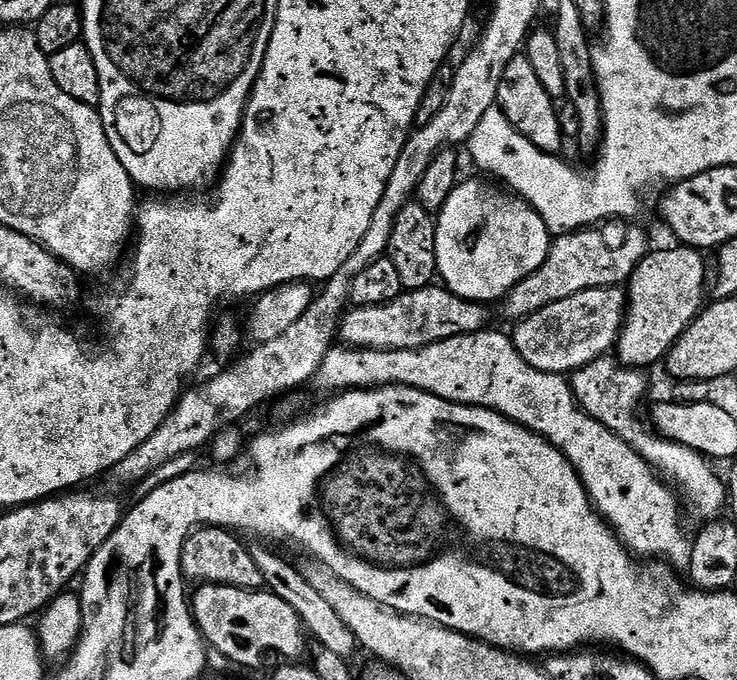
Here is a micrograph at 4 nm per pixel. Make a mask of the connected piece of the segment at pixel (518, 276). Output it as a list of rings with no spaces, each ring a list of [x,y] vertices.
[[[466,180],[457,183],[454,194],[446,198],[446,206],[442,206],[436,216],[436,270],[443,287],[462,299],[500,302],[513,286],[522,282],[522,278],[534,274],[534,270],[546,262],[553,237],[546,222],[542,222],[540,215],[528,205],[527,200],[521,200],[519,196],[495,183],[492,185],[483,184],[480,180]]]

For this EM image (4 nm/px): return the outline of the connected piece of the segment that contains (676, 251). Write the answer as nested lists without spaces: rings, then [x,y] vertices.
[[[687,246],[676,248],[660,248],[649,251],[642,262],[634,270],[634,274],[626,285],[626,311],[624,327],[620,330],[620,339],[614,349],[615,359],[625,368],[648,370],[651,364],[656,364],[667,357],[668,352],[678,342],[678,338],[694,322],[694,318],[705,307],[704,283],[708,280],[708,268],[699,251]]]

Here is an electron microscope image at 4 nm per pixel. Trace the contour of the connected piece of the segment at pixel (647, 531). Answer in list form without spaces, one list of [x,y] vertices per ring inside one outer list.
[[[483,330],[446,338],[419,349],[334,346],[311,378],[311,387],[351,390],[401,384],[455,404],[489,408],[523,428],[545,436],[574,466],[597,512],[616,531],[620,543],[640,558],[663,558],[677,570],[692,566],[692,540],[684,537],[677,493],[622,438],[581,412],[571,383],[558,373],[543,373],[522,358],[511,335]]]

